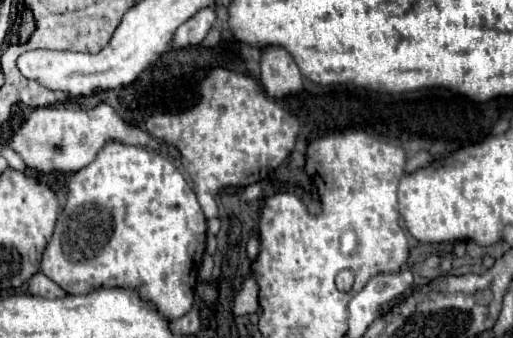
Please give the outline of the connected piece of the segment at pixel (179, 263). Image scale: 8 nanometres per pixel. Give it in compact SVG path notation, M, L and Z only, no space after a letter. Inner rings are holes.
M108 141L102 147L102 151L98 153L98 157L88 167L84 167L78 173L72 175L68 187L70 187L70 193L68 193L66 207L64 207L62 215L58 217L54 235L52 235L52 239L50 239L50 243L44 251L40 271L70 295L82 295L82 293L88 293L96 287L130 287L130 289L136 289L144 299L156 303L158 311L164 317L178 319L178 317L186 315L192 307L194 289L196 289L196 283L198 283L198 267L202 263L202 253L204 253L204 245L206 245L206 219L204 219L204 213L198 205L196 193L188 187L188 183L184 181L184 177L176 169L176 165L170 159L156 153L156 151L148 151L144 147L134 147L134 145L124 145L120 141Z

